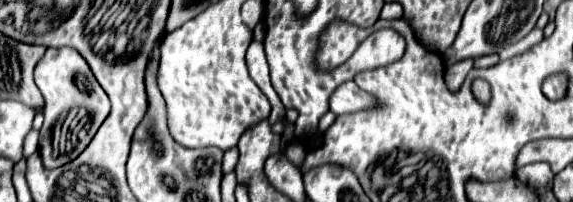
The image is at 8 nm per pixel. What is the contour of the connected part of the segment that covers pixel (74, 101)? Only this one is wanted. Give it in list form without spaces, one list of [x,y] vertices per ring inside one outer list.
[[[49,47],[45,51],[45,55],[41,57],[41,61],[35,67],[35,83],[45,99],[45,107],[43,107],[43,127],[41,127],[41,139],[39,139],[39,153],[43,157],[43,165],[45,167],[53,167],[53,147],[51,147],[51,127],[55,127],[55,119],[59,119],[59,115],[63,115],[63,111],[71,111],[75,107],[83,107],[89,113],[93,113],[91,127],[87,132],[87,143],[81,147],[83,141],[79,141],[79,149],[77,145],[69,154],[70,160],[77,158],[92,140],[103,121],[107,118],[111,110],[109,97],[105,95],[105,91],[101,89],[101,85],[97,83],[95,75],[91,73],[87,61],[71,47],[63,47],[63,49],[55,49]]]

